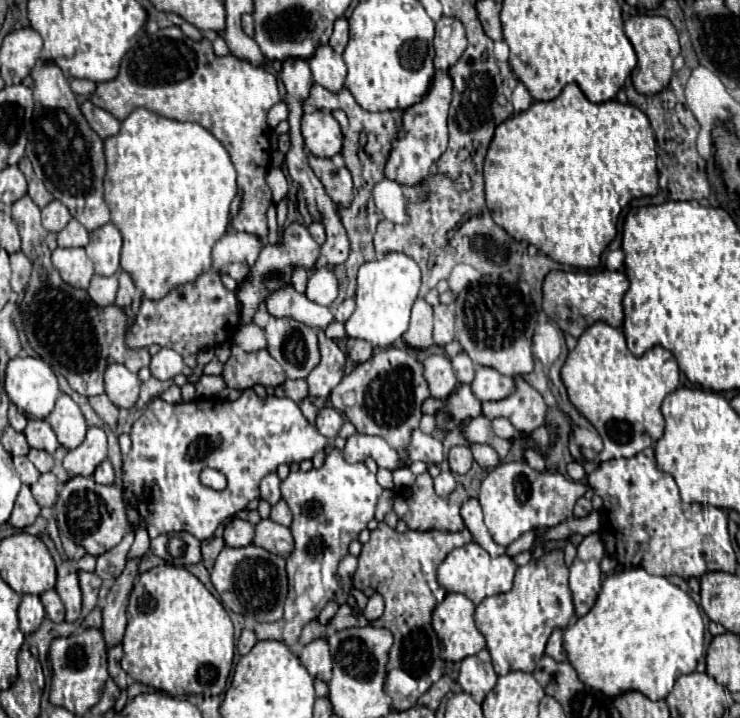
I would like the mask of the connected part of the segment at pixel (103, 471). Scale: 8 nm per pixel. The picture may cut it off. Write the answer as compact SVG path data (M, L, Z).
M108 459L102 461L102 463L96 467L96 471L94 471L94 481L96 481L96 483L102 483L102 485L112 485L112 483L114 483L114 469L112 469L112 465L108 463Z

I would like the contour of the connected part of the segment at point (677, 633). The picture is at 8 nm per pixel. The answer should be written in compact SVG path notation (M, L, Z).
M638 567L606 577L590 613L566 627L562 641L568 661L584 685L608 697L618 697L626 691L640 691L648 699L660 701L672 691L674 681L680 675L696 669L698 659L704 655L704 621L700 607L690 599L688 593L672 585L666 577L650 575Z

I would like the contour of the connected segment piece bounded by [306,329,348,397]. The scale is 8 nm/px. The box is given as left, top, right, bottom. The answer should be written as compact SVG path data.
M318 331L320 363L306 377L310 397L328 397L330 391L342 381L346 369L346 353L336 345L334 339L326 337L324 331Z

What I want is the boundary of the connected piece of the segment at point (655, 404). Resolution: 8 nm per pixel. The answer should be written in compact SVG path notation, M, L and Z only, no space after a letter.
M596 321L584 335L578 339L578 345L568 353L566 363L562 367L562 383L566 385L570 403L596 427L604 441L604 449L598 459L618 459L618 457L634 457L646 447L652 447L660 435L664 433L664 417L660 413L660 405L668 393L678 387L678 363L672 353L660 345L648 349L644 355L634 357L626 347L626 339L622 329L610 327L604 321Z

